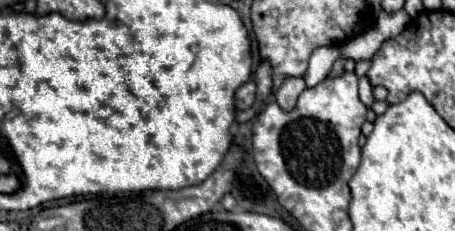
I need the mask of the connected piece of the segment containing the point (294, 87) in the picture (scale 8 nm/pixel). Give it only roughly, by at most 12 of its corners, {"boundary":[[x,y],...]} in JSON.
{"boundary":[[287,77],[275,93],[283,111],[295,109],[303,79]]}

